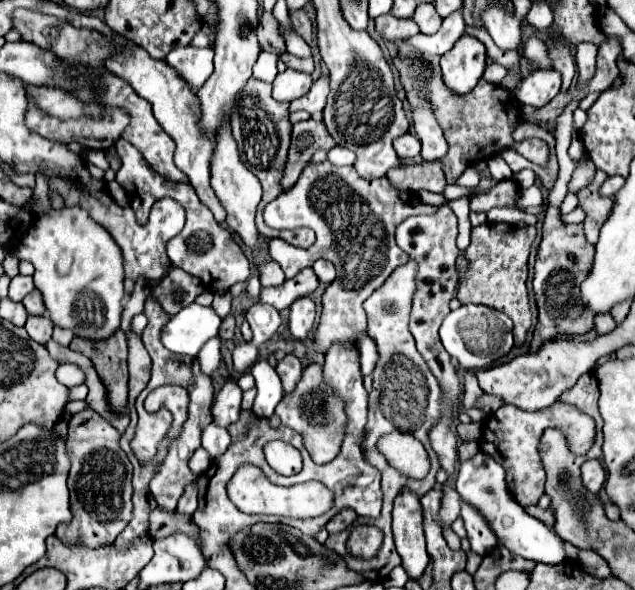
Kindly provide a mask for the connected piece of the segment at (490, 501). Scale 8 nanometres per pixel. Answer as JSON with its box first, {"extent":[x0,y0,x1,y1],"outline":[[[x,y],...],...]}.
{"extent":[456,451,570,565],"outline":[[[478,451],[474,457],[460,463],[456,491],[466,503],[480,509],[480,513],[488,519],[492,531],[496,533],[498,543],[508,547],[512,553],[516,553],[524,559],[530,559],[536,563],[548,563],[548,565],[564,563],[566,559],[570,559],[564,551],[564,541],[554,533],[554,529],[544,525],[542,521],[530,517],[516,503],[516,499],[512,499],[504,477],[506,477],[506,473],[504,473],[502,465],[498,465],[490,455],[484,455],[482,451]]]}

